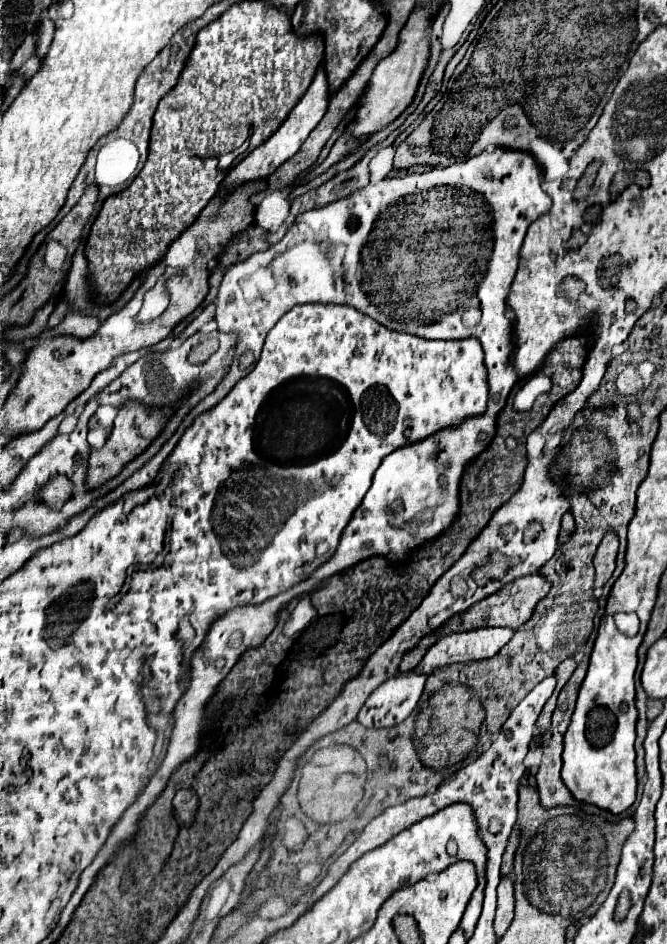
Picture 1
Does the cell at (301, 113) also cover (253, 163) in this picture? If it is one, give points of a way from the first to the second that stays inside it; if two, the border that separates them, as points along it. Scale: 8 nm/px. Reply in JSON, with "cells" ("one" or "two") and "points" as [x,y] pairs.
{"cells":"one","points":[[282,140]]}

